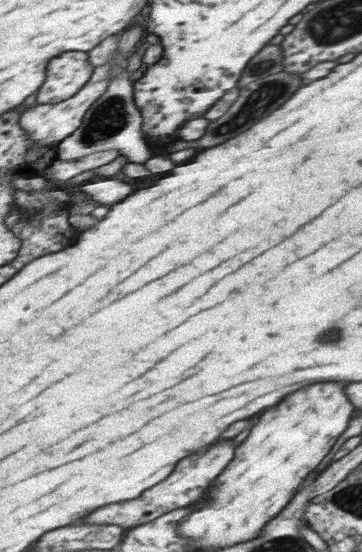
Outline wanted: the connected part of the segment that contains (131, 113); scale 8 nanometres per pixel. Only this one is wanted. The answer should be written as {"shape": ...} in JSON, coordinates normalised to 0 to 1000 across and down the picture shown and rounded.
{"shape":[[[331,134],[307,147],[307,158],[243,199],[240,212],[232,214],[229,226],[204,243],[169,255],[163,264],[163,286],[177,292],[204,292],[227,288],[249,277],[265,274],[298,274],[298,270],[331,270],[337,281],[348,281],[370,295],[398,295],[420,284],[420,274],[398,252],[392,237],[392,205],[370,187],[373,149],[354,136],[331,139]]]}

